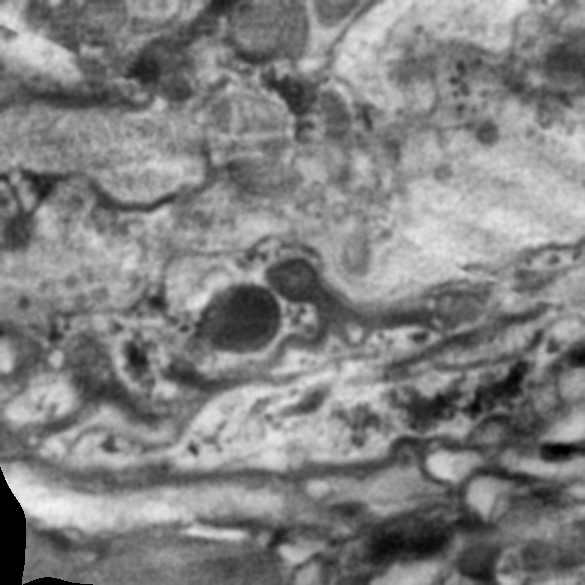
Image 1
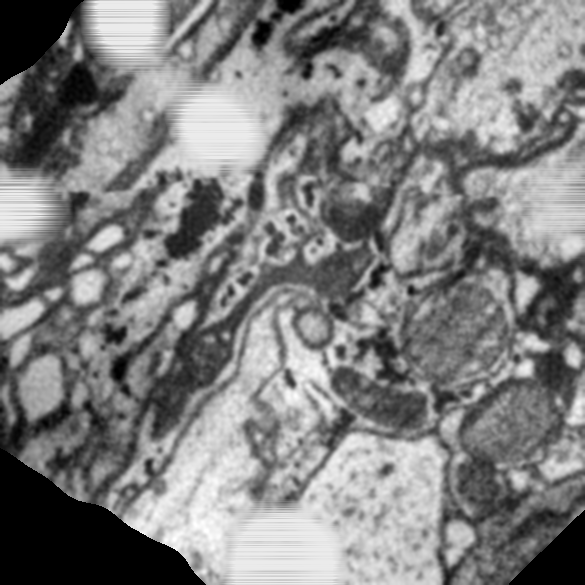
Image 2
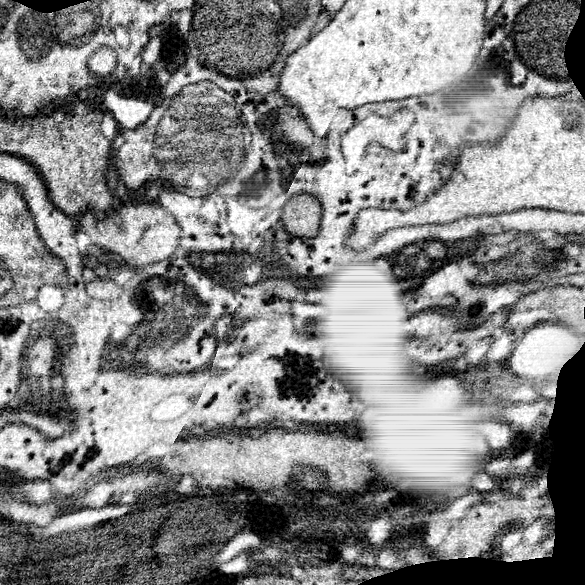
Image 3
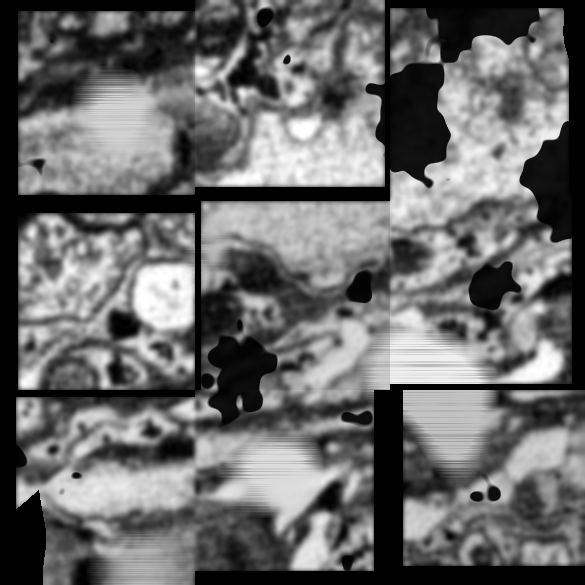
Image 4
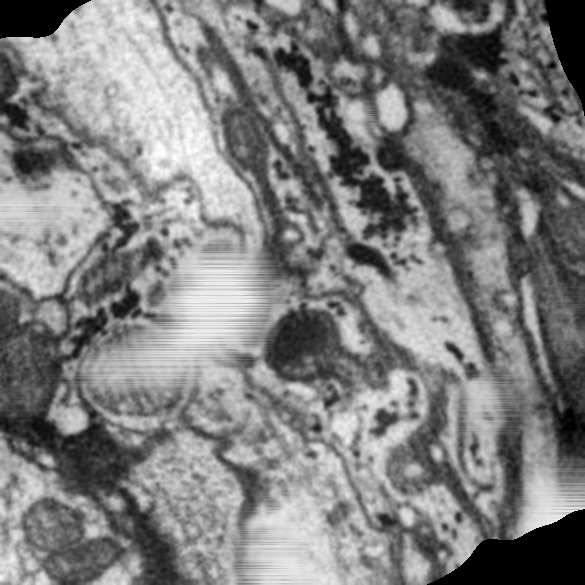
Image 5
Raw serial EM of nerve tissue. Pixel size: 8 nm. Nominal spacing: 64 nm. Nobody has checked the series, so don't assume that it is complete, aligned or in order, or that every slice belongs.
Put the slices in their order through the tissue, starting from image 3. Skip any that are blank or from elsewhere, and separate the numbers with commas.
3, 2, 5, 1, 4

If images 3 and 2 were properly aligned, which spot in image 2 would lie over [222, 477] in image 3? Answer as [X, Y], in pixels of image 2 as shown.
[131, 83]

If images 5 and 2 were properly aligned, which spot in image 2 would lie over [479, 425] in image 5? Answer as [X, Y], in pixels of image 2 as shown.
[305, 6]

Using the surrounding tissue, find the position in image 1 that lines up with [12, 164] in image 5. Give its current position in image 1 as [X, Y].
[466, 53]

